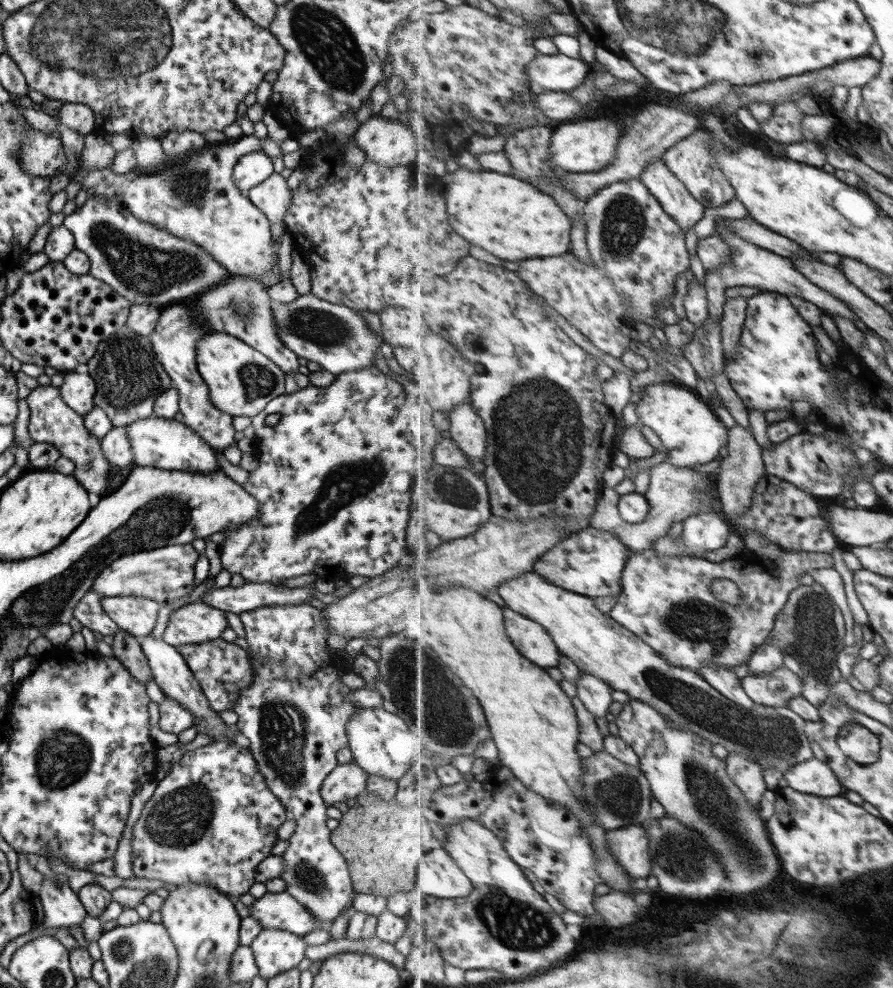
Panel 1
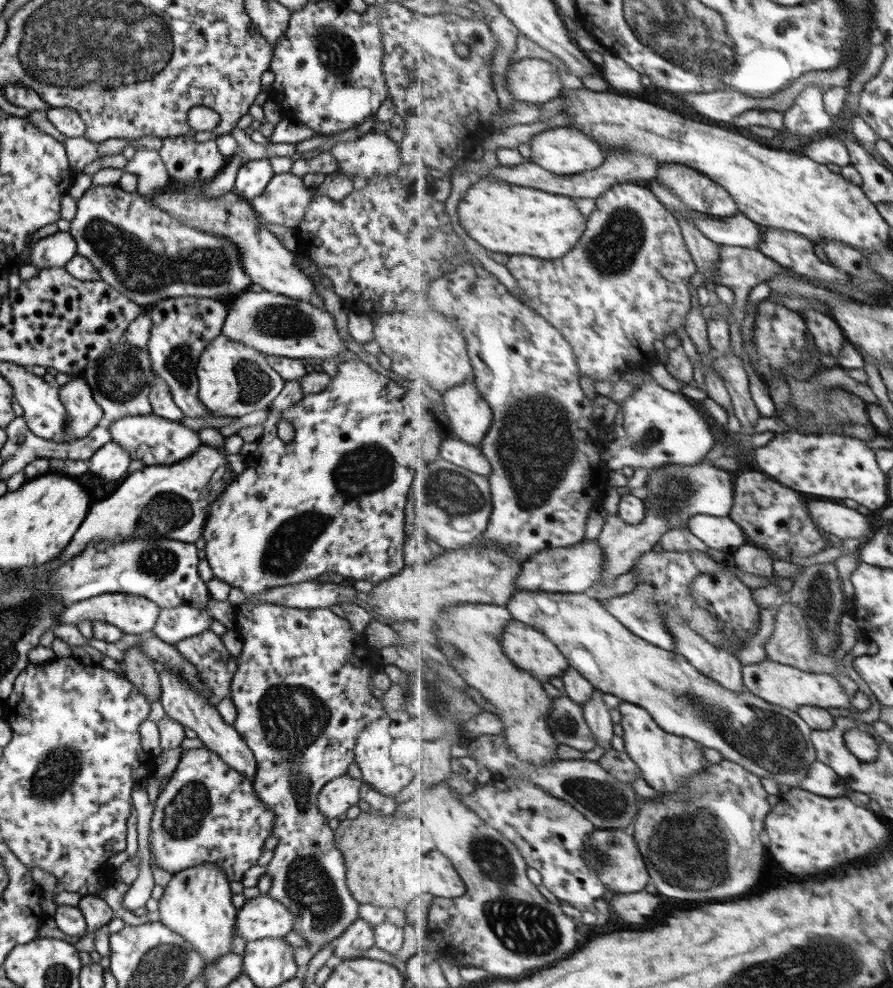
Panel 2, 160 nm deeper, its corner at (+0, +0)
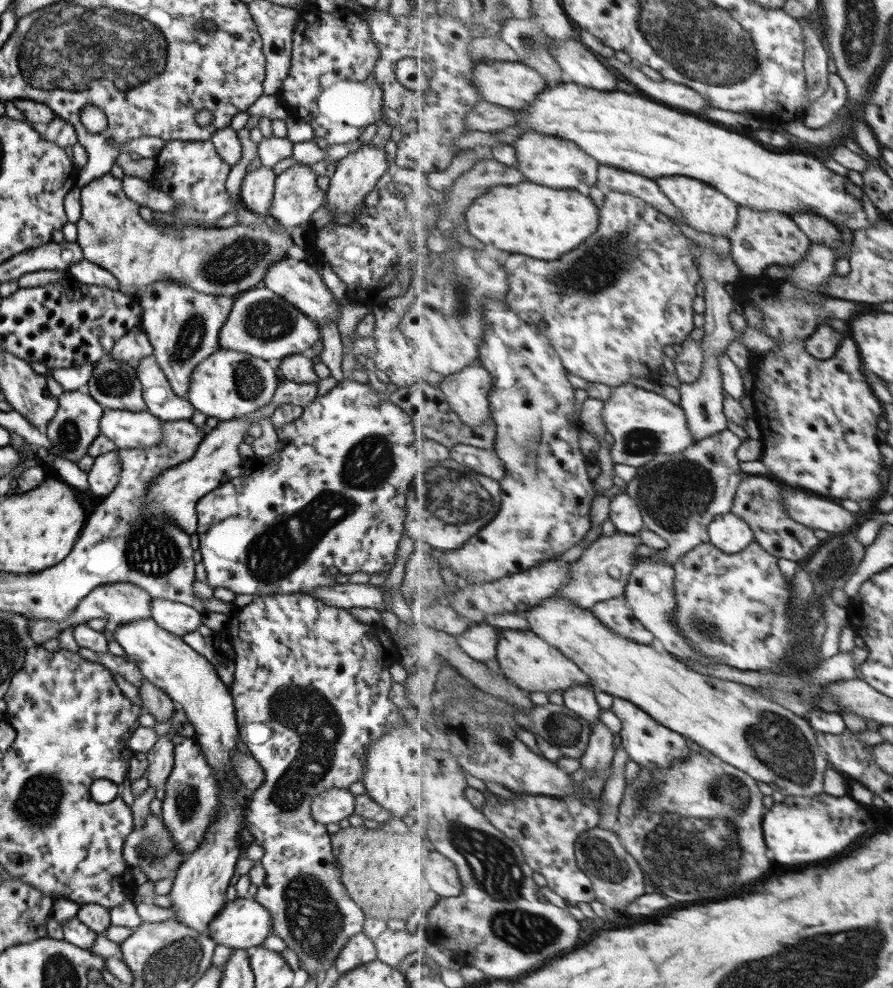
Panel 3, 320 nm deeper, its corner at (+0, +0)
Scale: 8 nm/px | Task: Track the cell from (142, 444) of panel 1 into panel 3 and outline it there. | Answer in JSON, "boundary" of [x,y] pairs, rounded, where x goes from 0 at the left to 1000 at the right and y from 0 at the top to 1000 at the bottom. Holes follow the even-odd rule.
{"boundary":[[[116,414],[110,437],[127,446],[131,454],[161,454],[174,451],[181,442],[180,426],[163,415]]]}

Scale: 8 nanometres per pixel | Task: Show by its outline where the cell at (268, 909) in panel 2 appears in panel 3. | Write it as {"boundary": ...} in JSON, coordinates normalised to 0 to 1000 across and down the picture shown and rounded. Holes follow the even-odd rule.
{"boundary":[[[264,909],[233,933],[231,945],[242,955],[279,962],[305,945],[300,921],[283,909]]]}

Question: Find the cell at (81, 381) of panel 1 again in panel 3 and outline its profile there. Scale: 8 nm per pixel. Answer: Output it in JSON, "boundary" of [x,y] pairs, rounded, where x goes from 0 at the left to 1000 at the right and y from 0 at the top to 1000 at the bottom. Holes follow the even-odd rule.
{"boundary":[[[73,395],[64,401],[65,410],[60,420],[52,427],[52,442],[55,444],[55,464],[72,464],[80,468],[86,467],[95,462],[100,449],[110,440],[111,424],[116,413],[106,407],[100,398],[92,395]]]}

